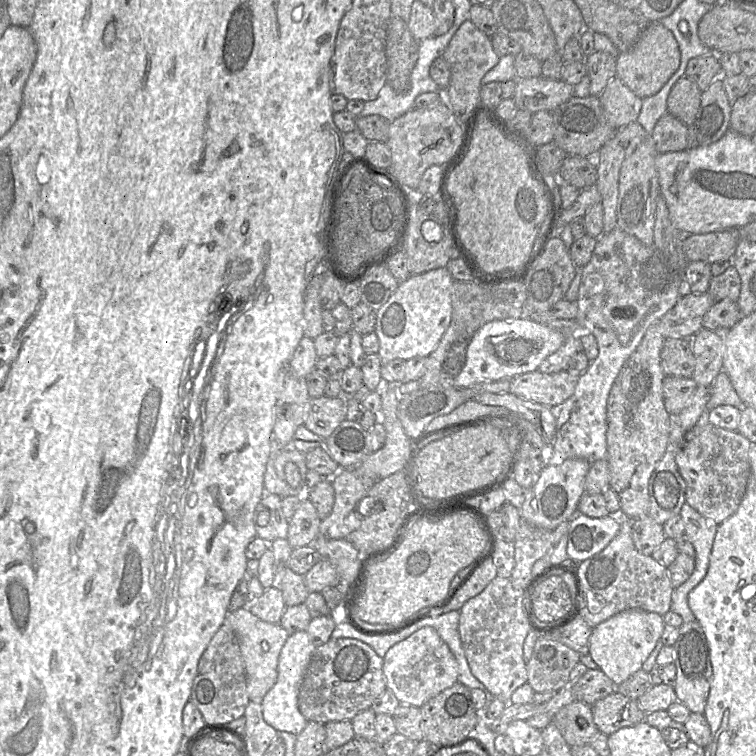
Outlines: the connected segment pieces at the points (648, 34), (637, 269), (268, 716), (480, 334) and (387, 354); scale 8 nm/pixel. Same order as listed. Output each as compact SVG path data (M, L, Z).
M651 21L632 48L620 52L616 60L616 76L638 97L655 95L680 65L681 54L673 33L659 21Z
M618 226L610 233L603 233L597 239L596 247L589 263L577 268L577 273L565 294L564 299L576 301L578 316L576 321L582 326L582 332L593 334L598 342L599 354L589 367L580 374L573 395L556 409L556 436L553 445L542 448L544 467L560 465L567 459L586 459L590 463L606 459L607 441L607 402L620 370L634 353L648 328L657 323L681 298L680 287L685 279L685 272L677 262L670 259L653 245L647 246L636 237L626 233Z
M307 631L290 634L282 647L278 659L276 682L261 701L264 720L277 732L290 732L298 735L307 725L307 719L298 709L298 695L314 649L315 646Z
M525 318L488 322L469 341L466 362L455 378L454 387L469 387L536 371L548 356L564 344L565 340L566 337L561 332Z
M447 268L410 274L406 280L399 282L386 303L376 311L374 333L379 340L381 367L394 359L428 357L436 349L452 321L453 283Z

